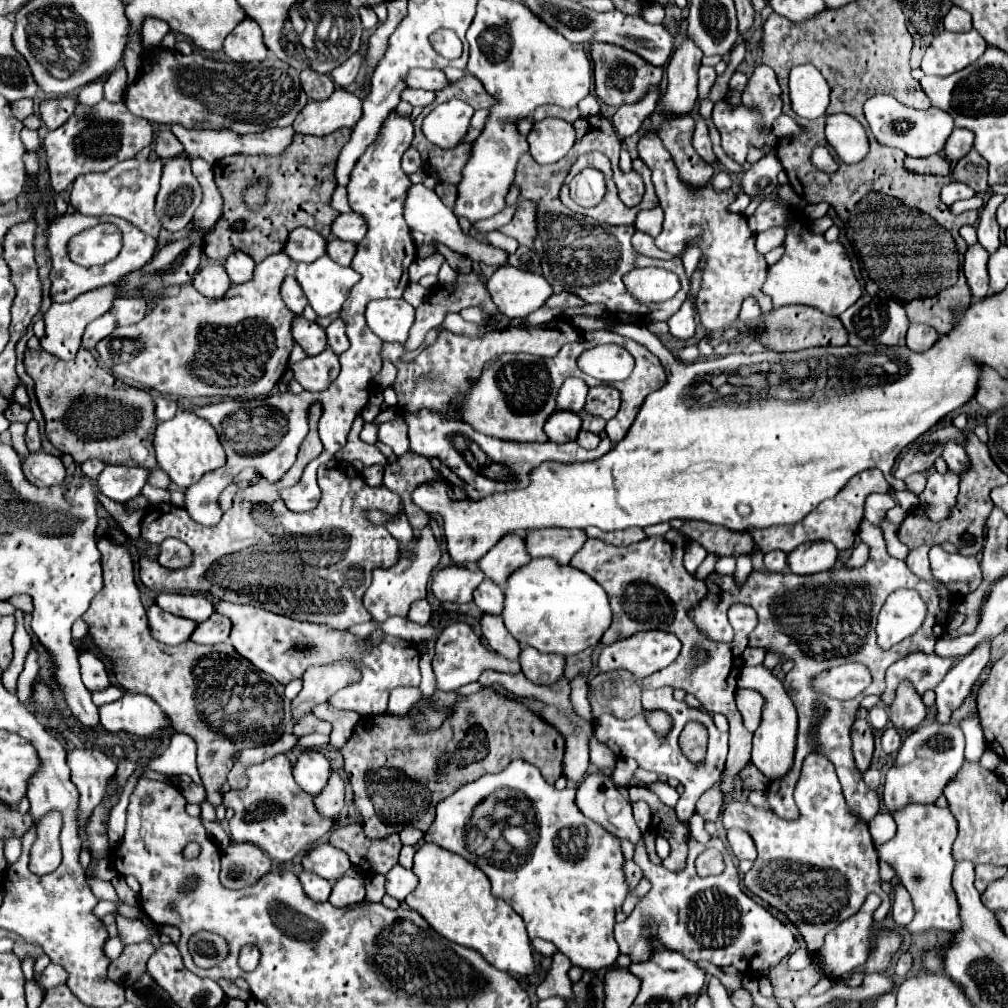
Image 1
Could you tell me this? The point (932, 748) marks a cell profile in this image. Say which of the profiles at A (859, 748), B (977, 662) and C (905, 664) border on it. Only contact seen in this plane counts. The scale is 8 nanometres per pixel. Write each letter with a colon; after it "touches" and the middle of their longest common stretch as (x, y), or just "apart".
A: apart
B: touches (947, 724)
C: apart

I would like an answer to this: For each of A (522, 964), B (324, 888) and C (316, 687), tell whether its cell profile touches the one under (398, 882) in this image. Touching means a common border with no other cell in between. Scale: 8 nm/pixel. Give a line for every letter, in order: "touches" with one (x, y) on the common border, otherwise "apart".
A: touches (416, 885)
B: apart
C: apart

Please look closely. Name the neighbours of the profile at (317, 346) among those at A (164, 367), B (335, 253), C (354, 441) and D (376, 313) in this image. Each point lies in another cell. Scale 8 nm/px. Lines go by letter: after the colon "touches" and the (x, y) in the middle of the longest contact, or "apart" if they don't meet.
A: touches (291, 329)
B: apart
C: apart
D: apart

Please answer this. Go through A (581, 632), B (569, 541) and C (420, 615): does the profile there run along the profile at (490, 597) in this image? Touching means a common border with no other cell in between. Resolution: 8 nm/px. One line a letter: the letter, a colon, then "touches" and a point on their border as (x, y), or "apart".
A: touches (503, 602)
B: apart
C: apart

